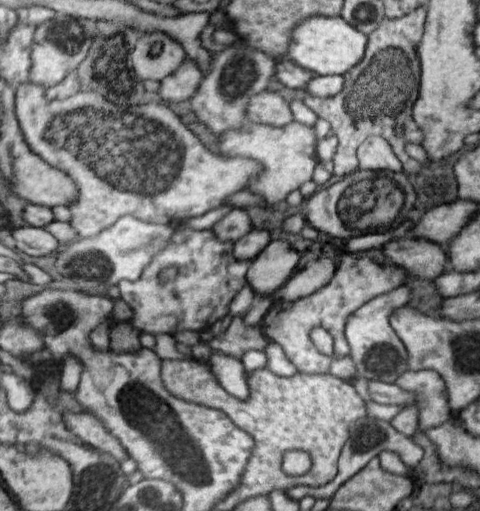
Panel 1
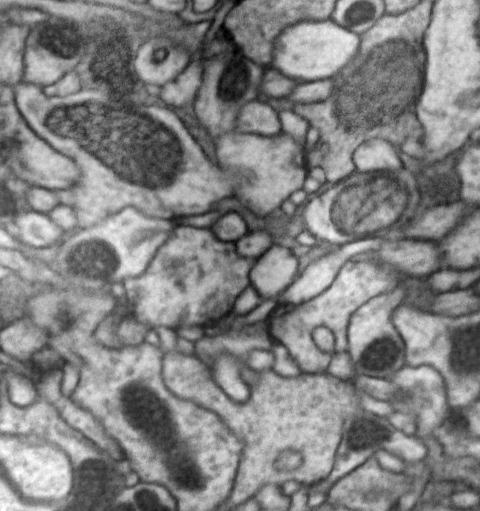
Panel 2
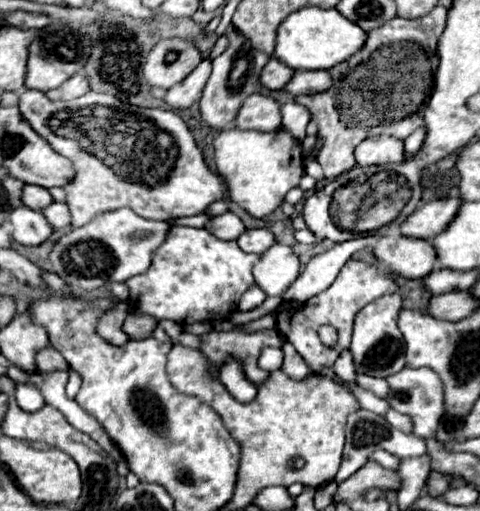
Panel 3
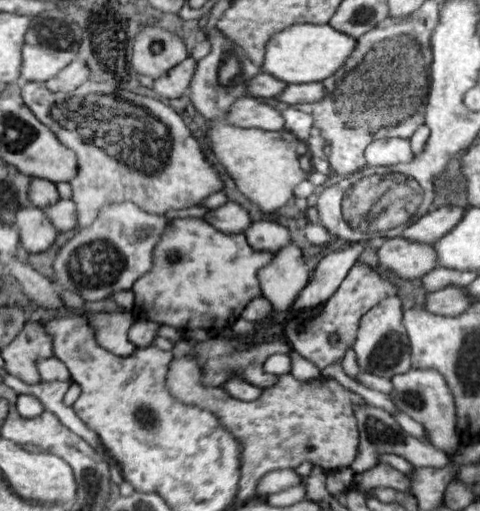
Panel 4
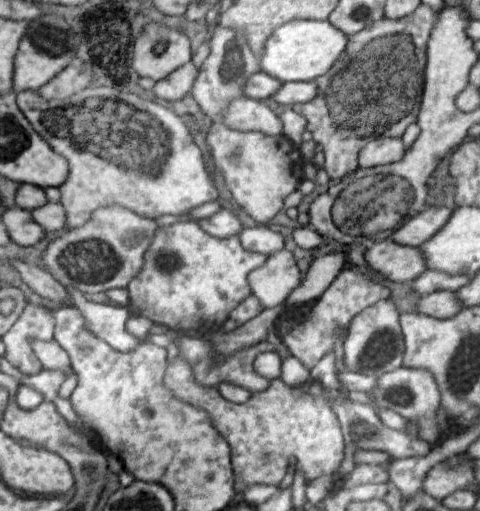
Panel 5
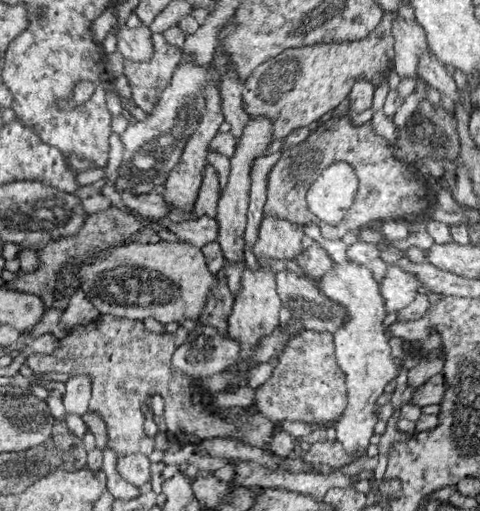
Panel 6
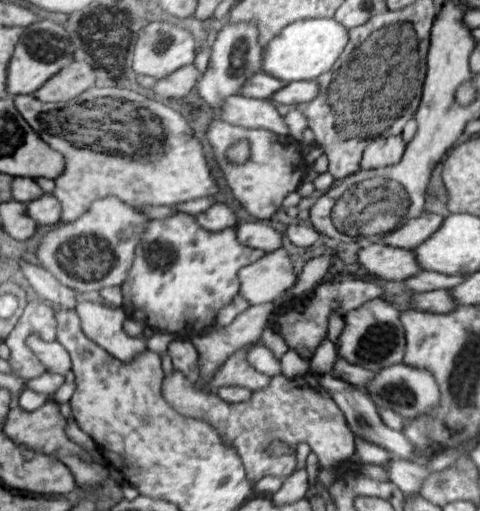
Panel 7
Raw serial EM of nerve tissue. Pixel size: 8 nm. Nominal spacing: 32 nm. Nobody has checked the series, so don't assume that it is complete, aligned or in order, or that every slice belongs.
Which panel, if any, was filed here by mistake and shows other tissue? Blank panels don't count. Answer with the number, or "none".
6

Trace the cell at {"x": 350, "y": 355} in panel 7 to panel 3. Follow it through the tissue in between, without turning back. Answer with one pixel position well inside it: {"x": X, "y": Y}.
{"x": 378, "y": 347}

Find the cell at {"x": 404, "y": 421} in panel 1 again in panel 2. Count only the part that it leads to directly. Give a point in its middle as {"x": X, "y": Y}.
{"x": 401, "y": 421}

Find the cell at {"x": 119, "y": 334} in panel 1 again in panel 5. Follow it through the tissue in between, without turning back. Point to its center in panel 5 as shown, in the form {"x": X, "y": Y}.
{"x": 140, "y": 326}

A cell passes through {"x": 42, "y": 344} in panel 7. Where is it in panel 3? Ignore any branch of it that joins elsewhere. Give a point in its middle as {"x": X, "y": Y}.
{"x": 48, "y": 360}

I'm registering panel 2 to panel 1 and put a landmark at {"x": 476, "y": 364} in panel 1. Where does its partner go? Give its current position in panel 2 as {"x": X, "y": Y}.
{"x": 474, "y": 359}

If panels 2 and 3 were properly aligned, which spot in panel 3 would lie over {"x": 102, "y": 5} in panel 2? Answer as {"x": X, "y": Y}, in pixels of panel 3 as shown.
{"x": 111, "y": 11}

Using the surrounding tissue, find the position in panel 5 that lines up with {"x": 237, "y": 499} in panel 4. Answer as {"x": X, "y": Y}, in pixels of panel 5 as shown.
{"x": 232, "y": 503}

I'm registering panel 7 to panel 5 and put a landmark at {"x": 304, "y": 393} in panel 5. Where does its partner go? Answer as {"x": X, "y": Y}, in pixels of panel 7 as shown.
{"x": 306, "y": 383}

